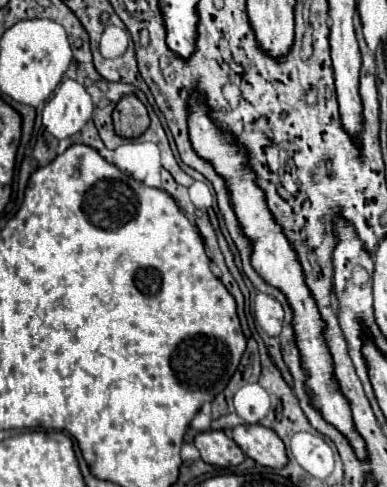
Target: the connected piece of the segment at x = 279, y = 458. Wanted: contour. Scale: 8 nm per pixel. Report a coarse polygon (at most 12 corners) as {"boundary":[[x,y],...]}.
{"boundary":[[239,425],[233,441],[253,461],[287,465],[279,435],[263,425]]}

